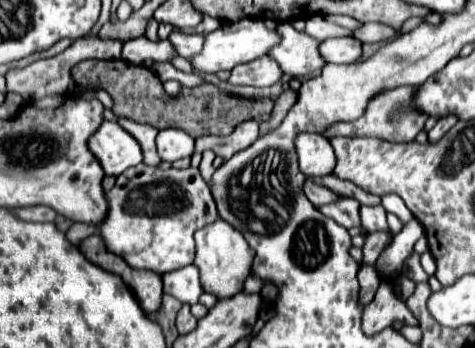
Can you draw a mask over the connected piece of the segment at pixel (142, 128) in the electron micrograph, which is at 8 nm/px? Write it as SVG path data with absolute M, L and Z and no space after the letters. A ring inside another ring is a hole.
M120 118L120 126L130 132L138 144L142 146L142 152L144 152L144 162L146 164L154 164L158 166L162 162L162 158L158 158L158 152L156 152L156 134L158 130L152 128L152 126L146 126L146 124L138 124L138 122L130 122L126 118Z

